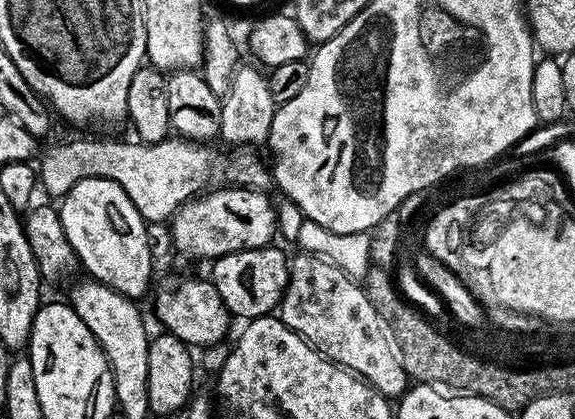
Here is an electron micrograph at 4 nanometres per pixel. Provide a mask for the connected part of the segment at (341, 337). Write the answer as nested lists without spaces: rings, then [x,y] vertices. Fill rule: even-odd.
[[[303,251],[297,254],[288,262],[288,286],[278,306],[280,322],[329,361],[374,386],[383,397],[403,397],[410,388],[408,372],[392,340],[390,323],[374,311],[363,284],[355,277],[347,277],[324,257]]]

